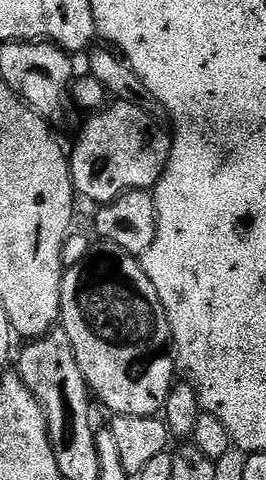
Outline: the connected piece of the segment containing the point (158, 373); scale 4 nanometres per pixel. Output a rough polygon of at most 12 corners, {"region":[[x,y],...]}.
{"region":[[139,257],[63,271],[60,328],[120,416],[158,416],[170,327]]}

